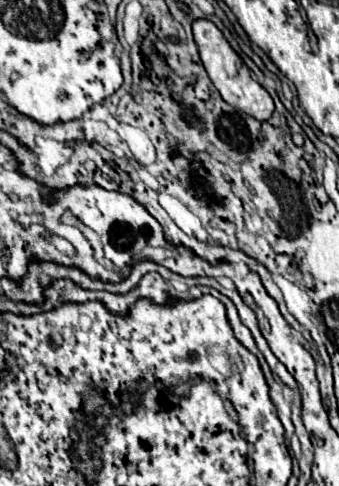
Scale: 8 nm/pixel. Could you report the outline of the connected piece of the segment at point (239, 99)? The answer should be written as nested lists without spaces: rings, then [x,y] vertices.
[[[196,20],[192,24],[192,32],[194,32],[194,40],[198,44],[200,50],[200,58],[204,62],[204,68],[210,76],[210,80],[214,82],[216,90],[220,92],[220,96],[232,104],[234,108],[246,112],[248,116],[256,118],[256,120],[268,120],[274,112],[274,102],[272,96],[250,78],[248,66],[242,62],[242,58],[232,50],[232,46],[228,44],[228,40],[222,36],[222,32],[216,28],[216,24],[212,24],[210,20]]]

